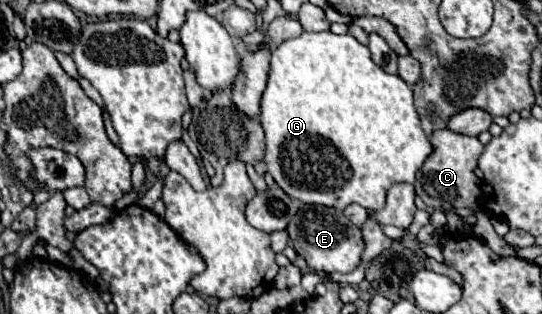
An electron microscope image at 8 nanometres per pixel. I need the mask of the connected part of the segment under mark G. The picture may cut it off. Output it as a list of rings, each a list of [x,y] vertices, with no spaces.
[[[304,31],[296,39],[284,41],[270,57],[270,73],[268,73],[268,85],[262,95],[262,113],[260,113],[260,123],[266,133],[266,151],[264,151],[264,161],[268,165],[268,173],[274,177],[274,181],[292,197],[300,199],[304,203],[316,203],[316,205],[326,205],[342,211],[350,203],[358,203],[366,209],[382,209],[386,203],[386,191],[394,183],[414,183],[416,171],[422,167],[426,157],[432,153],[432,145],[428,137],[422,133],[420,127],[420,117],[414,109],[414,97],[412,97],[412,87],[406,85],[398,75],[388,75],[384,73],[372,59],[368,47],[358,43],[352,35],[334,35],[332,31],[322,31],[322,33],[308,33]]]

